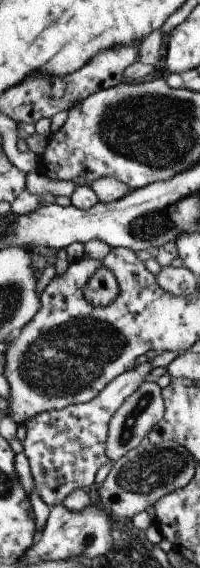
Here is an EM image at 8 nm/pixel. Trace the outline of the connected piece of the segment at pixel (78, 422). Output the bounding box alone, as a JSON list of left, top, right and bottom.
[21,360,152,508]

